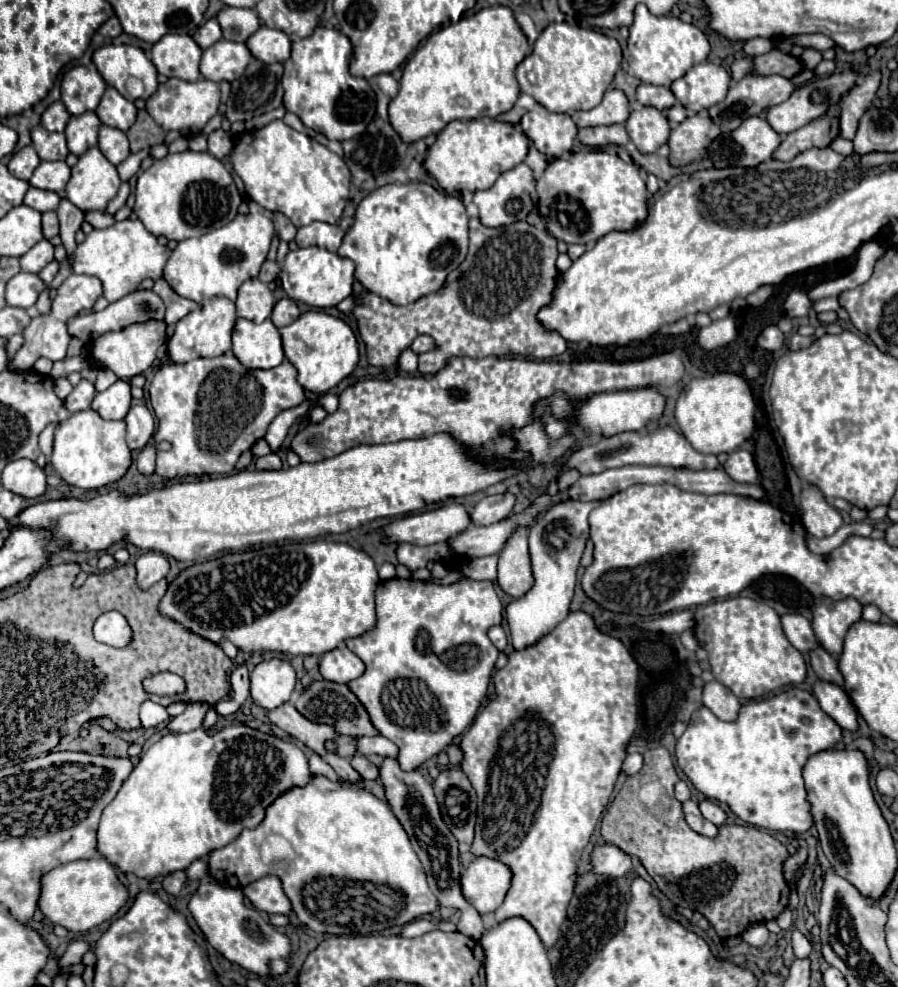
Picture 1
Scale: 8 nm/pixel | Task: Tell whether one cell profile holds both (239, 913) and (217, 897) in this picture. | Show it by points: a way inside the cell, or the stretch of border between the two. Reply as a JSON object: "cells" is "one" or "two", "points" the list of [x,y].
{"cells":"one","points":[[233,905]]}

